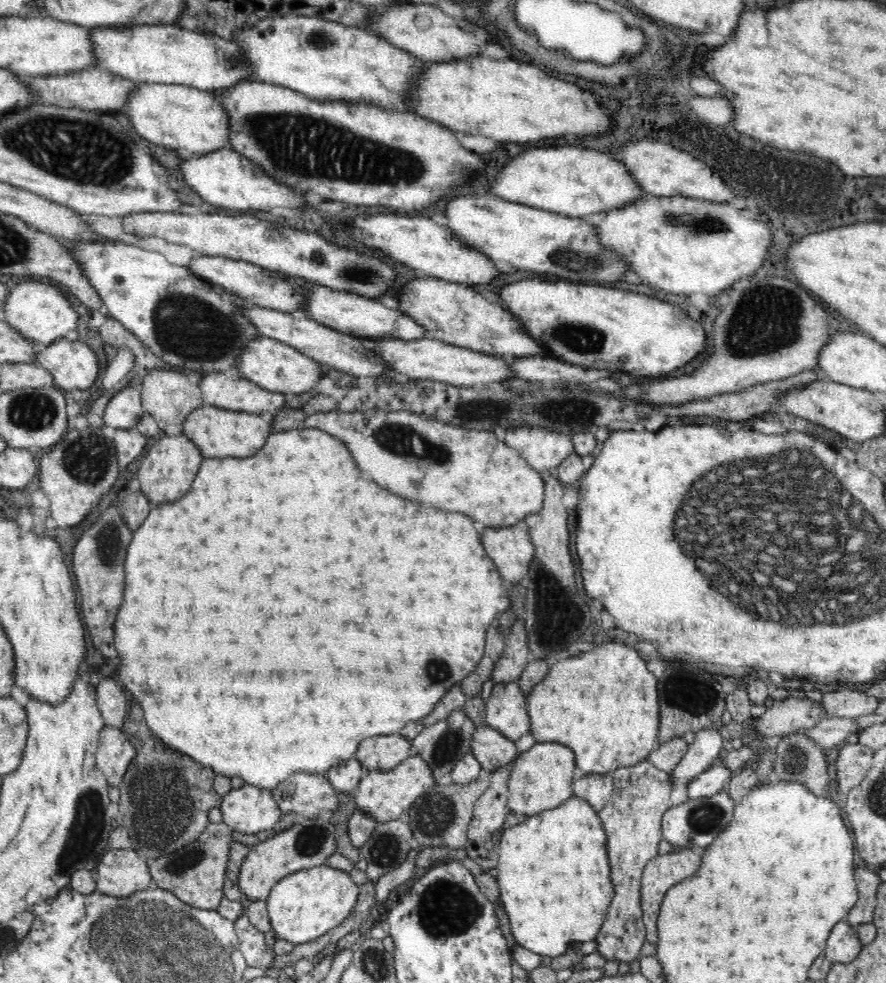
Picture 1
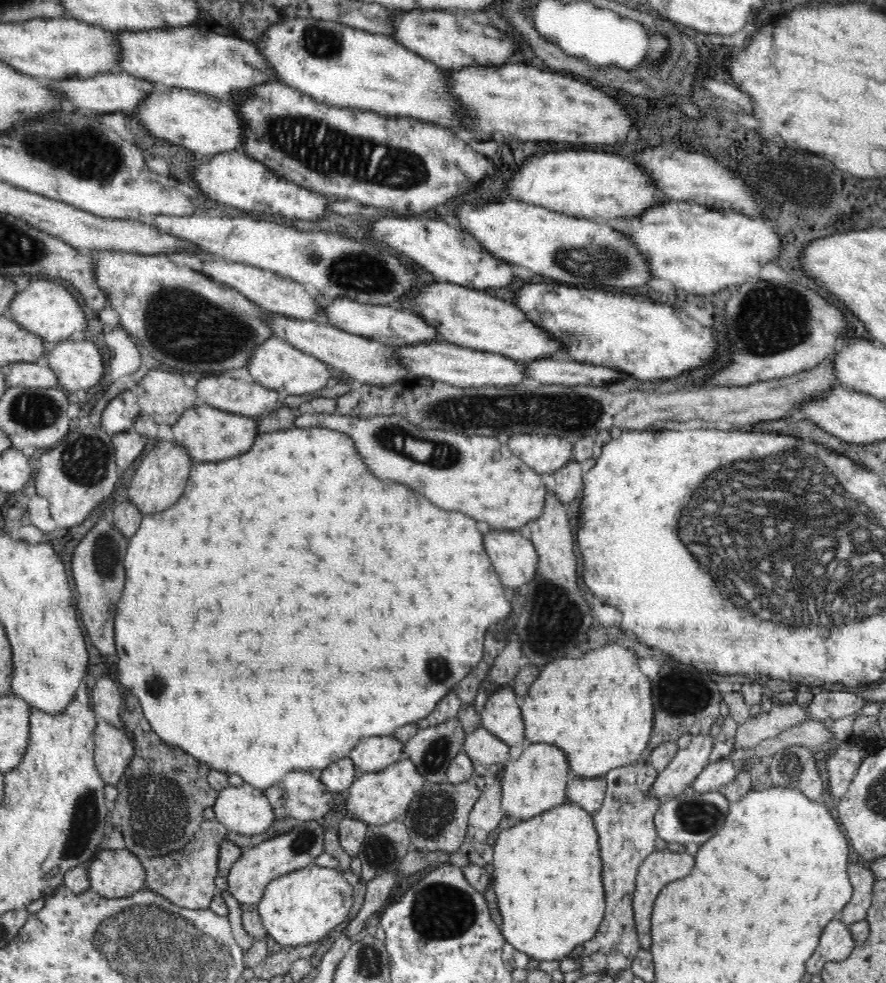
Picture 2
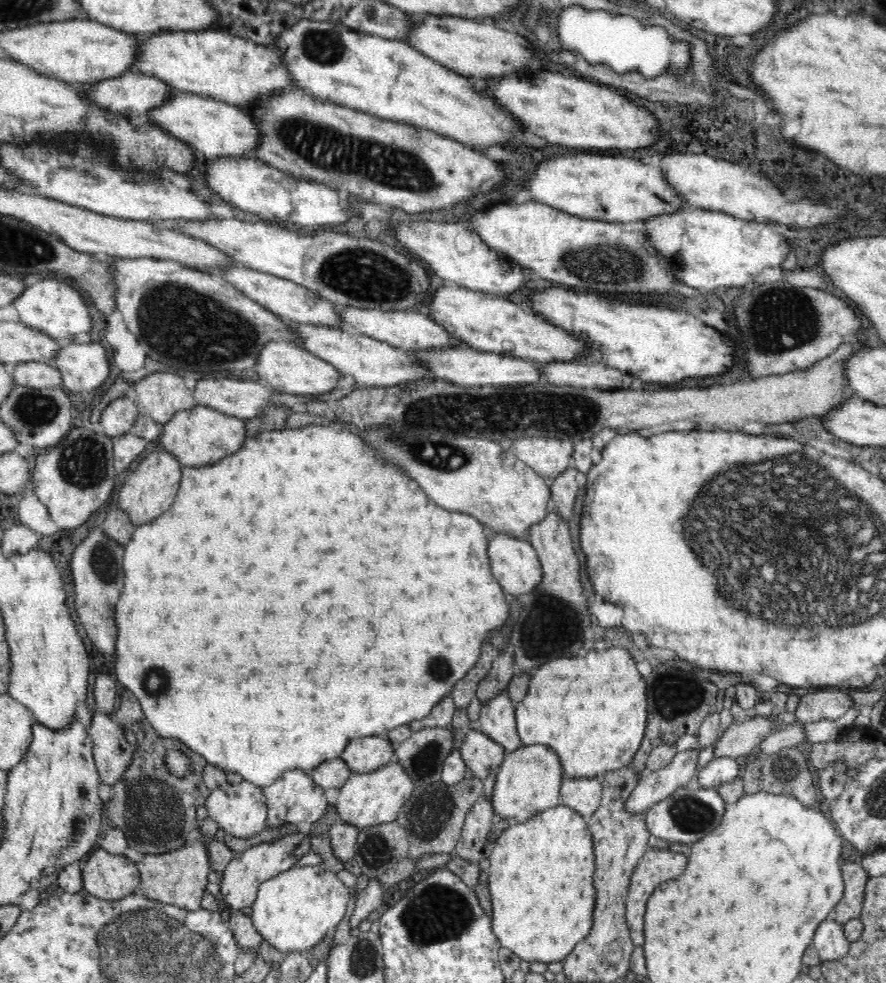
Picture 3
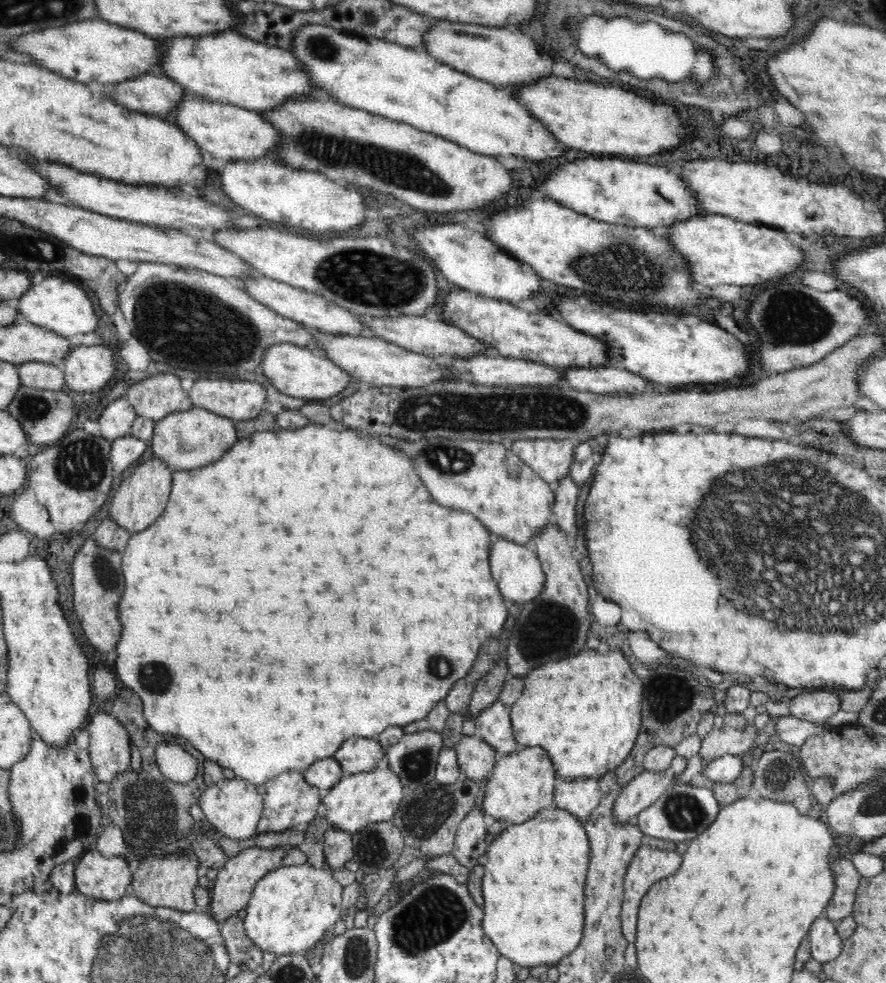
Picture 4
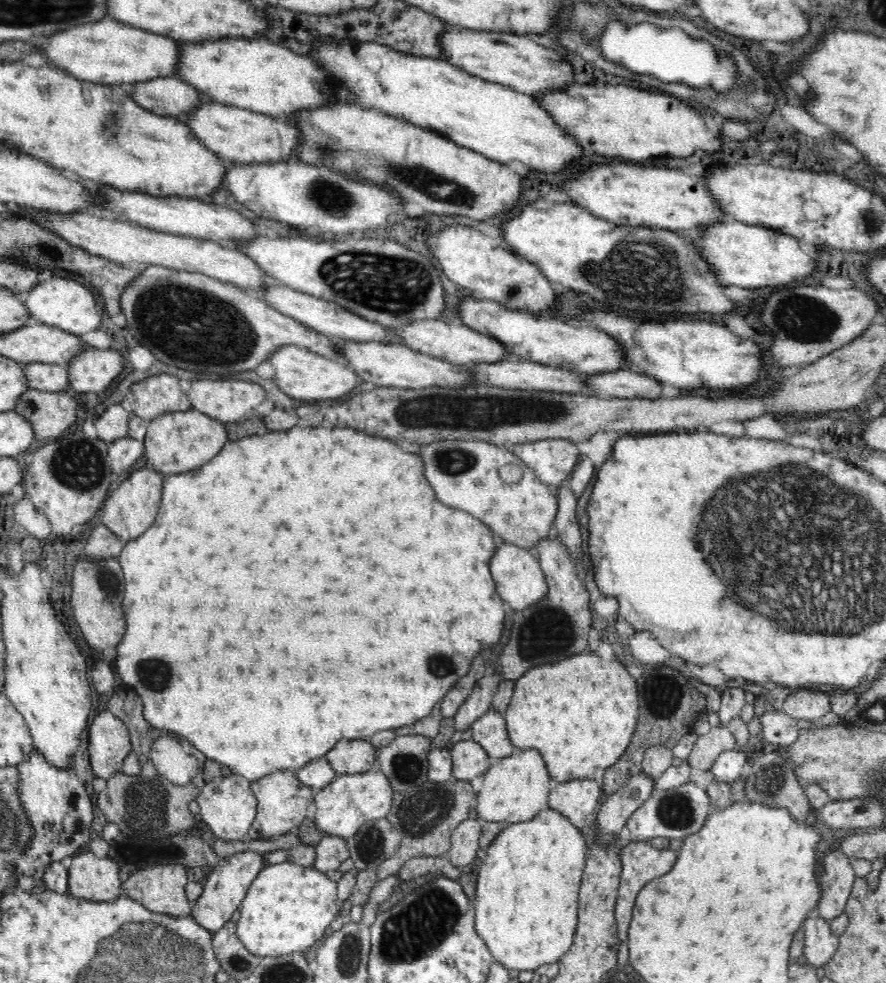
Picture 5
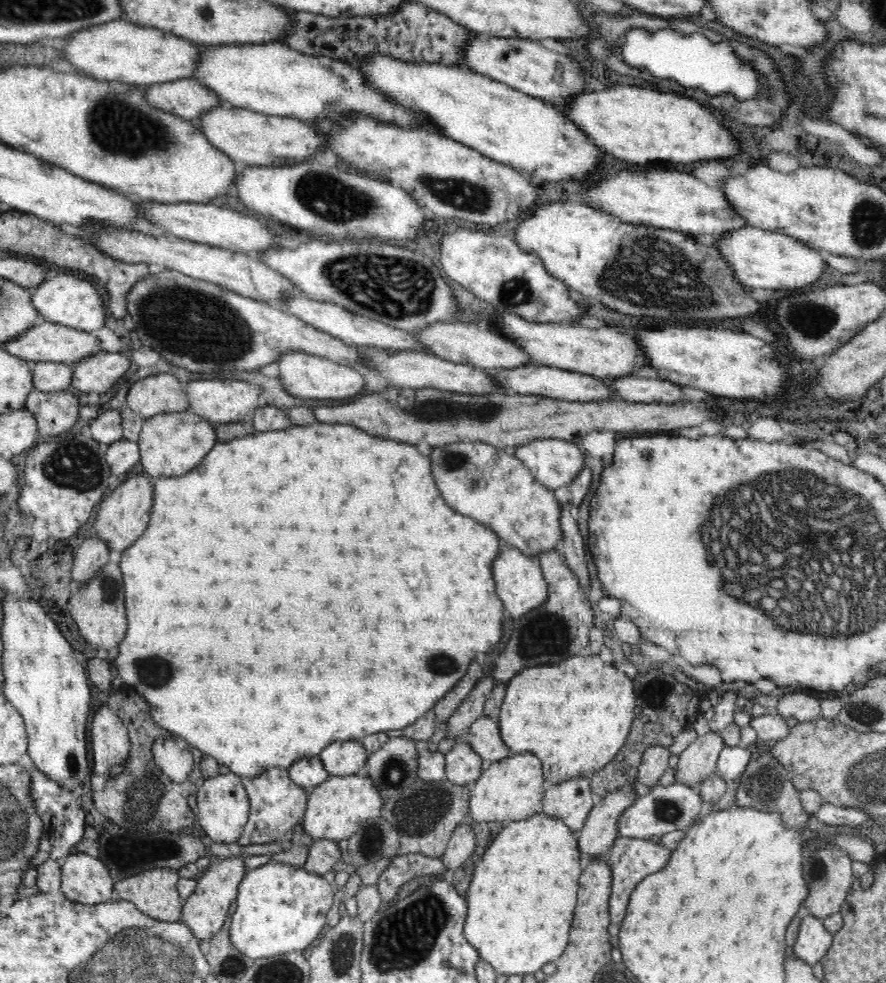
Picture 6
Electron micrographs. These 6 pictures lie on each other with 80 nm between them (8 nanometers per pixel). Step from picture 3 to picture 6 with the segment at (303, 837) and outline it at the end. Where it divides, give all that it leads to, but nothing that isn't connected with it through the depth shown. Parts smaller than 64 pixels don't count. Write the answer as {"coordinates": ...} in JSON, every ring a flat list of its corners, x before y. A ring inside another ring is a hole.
{"coordinates":[[228,857,218,860,218,862,211,862,200,880,197,881,194,892,182,900,182,916,178,918,178,922,190,927,194,938,200,942,214,936,222,928,224,920,228,918,230,904,238,896,238,884,242,882,242,878,246,876,247,872,242,857]]}

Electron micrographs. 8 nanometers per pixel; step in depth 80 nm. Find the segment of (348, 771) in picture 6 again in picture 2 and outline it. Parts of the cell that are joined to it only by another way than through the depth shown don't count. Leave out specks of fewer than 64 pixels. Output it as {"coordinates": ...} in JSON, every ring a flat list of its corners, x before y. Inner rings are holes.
{"coordinates":[[394,736,360,739,350,752,350,759,360,773,374,773,404,758,402,741]]}

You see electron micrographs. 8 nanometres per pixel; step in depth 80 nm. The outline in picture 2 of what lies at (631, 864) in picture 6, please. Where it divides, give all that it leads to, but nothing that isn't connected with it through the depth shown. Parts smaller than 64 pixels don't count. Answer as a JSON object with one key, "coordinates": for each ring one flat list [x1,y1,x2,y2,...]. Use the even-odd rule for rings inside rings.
{"coordinates":[[692,850,686,853,670,853,669,851,655,851,650,854,638,868,636,876,636,888,634,888,634,898,632,898,632,907,634,907,634,925,638,931,638,942,640,946,648,950,652,944,652,935,650,935,650,918,654,910,656,896,660,890,674,880,686,878,694,868,694,853]]}

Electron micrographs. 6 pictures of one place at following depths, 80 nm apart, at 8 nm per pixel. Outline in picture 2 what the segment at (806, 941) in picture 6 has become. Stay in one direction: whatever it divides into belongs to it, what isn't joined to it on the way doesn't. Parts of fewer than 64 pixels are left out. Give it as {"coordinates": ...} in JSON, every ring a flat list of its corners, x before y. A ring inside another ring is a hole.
{"coordinates":[[835,918,822,930,817,950,827,961,842,962,857,944,848,925]]}

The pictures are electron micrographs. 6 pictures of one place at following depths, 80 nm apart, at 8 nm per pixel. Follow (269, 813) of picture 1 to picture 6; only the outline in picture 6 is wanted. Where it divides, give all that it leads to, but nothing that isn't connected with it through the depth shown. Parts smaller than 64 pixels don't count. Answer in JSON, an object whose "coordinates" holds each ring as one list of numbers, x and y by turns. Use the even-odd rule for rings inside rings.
{"coordinates":[[230,772,205,779,196,791,196,795,198,807,196,824,202,828,203,833,214,843,238,842,248,817,248,798,240,777]]}

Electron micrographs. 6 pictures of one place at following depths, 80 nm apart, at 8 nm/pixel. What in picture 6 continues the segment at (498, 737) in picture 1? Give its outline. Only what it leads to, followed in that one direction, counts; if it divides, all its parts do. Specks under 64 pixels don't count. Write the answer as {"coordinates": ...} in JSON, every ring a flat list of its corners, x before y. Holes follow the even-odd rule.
{"coordinates":[[461,740,444,754,444,759,446,759,446,779,456,785,466,785,471,780,478,780,485,766,482,757,470,747,470,744]]}

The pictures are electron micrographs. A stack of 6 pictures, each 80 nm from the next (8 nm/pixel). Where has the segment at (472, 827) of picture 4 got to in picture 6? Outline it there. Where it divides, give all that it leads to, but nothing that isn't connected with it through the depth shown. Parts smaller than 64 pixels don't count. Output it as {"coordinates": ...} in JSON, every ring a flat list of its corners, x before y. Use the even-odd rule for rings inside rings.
{"coordinates":[[460,825,454,830,440,860,447,870,456,869,471,858,470,855,474,852,474,848,476,848,475,830,470,825]]}

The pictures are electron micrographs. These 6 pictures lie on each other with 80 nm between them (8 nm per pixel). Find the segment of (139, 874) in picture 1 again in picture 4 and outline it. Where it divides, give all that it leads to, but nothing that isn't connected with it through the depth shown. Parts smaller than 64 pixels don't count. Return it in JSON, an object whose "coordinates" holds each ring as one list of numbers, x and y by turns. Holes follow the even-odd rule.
{"coordinates":[[91,848,75,861,76,890,96,900,113,901,129,893,130,865,122,857,105,857]]}

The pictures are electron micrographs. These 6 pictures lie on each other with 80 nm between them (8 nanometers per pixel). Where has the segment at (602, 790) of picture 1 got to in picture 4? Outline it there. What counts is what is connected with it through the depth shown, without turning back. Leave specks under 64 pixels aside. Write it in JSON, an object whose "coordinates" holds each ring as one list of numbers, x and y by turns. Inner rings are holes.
{"coordinates":[[557,777,554,780,554,804,578,817,580,823,592,814,602,796,597,778,569,781]]}

